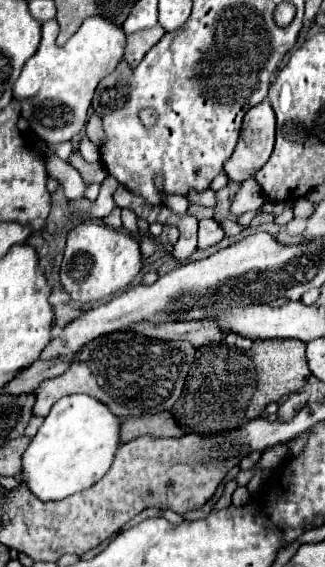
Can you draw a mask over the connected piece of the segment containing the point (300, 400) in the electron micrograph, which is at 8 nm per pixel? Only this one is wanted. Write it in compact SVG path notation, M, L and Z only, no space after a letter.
M298 392L298 394L292 394L286 402L282 402L280 404L280 408L278 408L278 420L282 420L282 422L288 422L288 420L292 420L302 408L304 408L304 404L308 402L308 394L306 392Z

